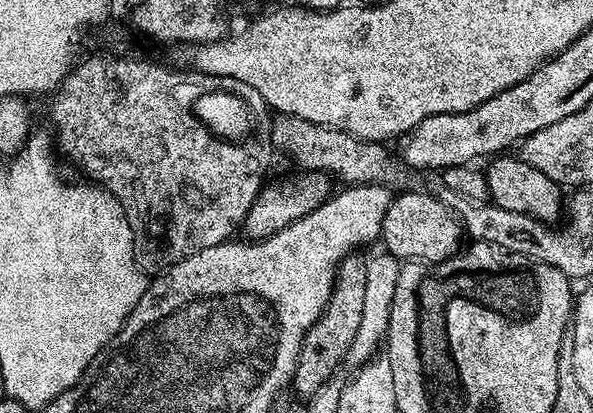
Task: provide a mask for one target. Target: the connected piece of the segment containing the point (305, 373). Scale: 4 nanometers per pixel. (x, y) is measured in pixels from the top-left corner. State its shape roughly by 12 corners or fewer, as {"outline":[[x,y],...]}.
{"outline":[[367,259],[339,262],[307,330],[293,388],[324,390],[344,366],[365,313]]}

